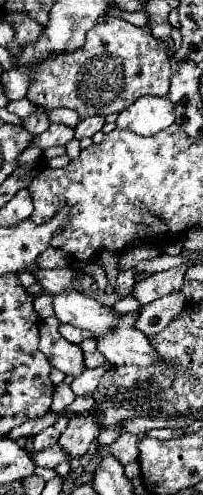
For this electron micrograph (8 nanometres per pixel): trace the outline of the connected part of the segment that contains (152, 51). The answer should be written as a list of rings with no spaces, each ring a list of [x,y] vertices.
[[[112,20],[112,22],[102,22],[96,24],[88,36],[86,44],[78,48],[76,52],[70,54],[60,54],[54,60],[48,60],[46,64],[40,64],[34,70],[34,84],[30,86],[28,100],[34,102],[40,108],[54,110],[54,108],[70,108],[80,114],[80,120],[86,116],[108,116],[112,112],[122,112],[128,108],[136,98],[144,94],[154,94],[154,96],[166,96],[168,92],[168,78],[170,78],[170,56],[162,40],[152,36],[148,26],[134,26],[126,20]]]

